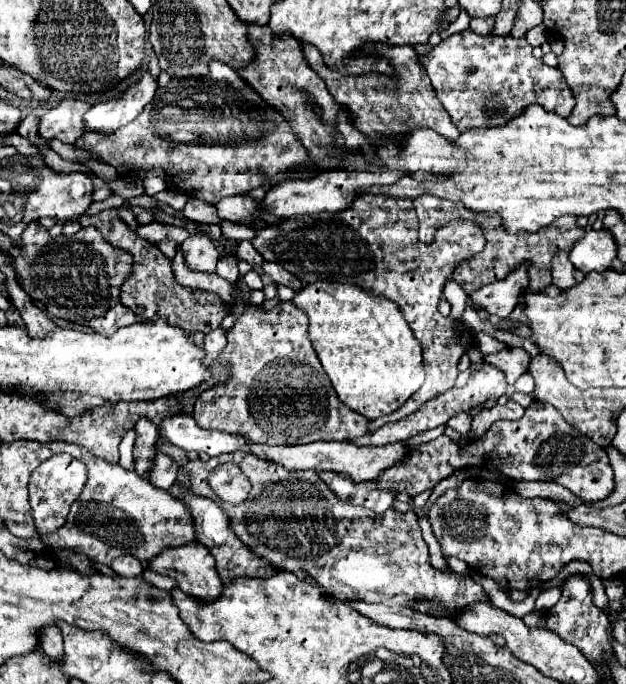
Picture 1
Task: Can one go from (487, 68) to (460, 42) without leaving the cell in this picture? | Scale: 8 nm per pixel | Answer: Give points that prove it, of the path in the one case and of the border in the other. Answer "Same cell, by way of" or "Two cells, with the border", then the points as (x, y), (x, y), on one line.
Same cell, by way of (459, 47)

